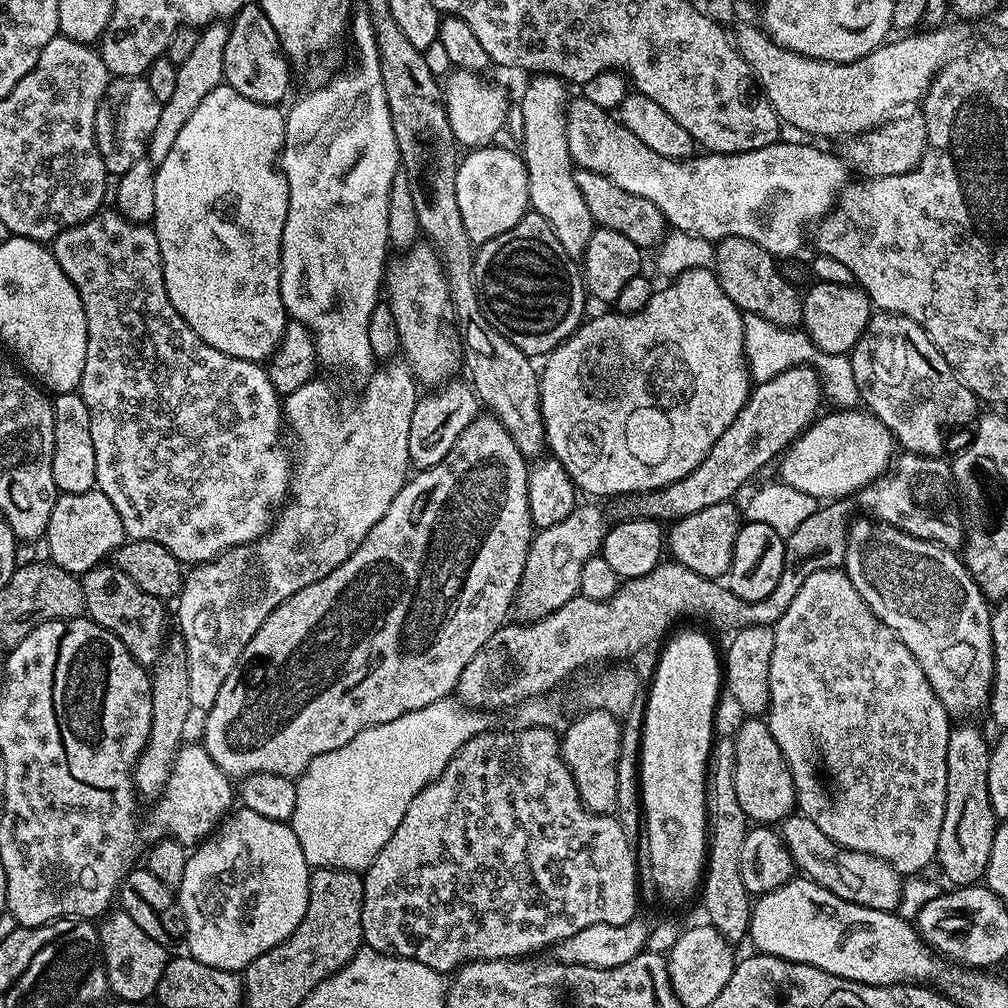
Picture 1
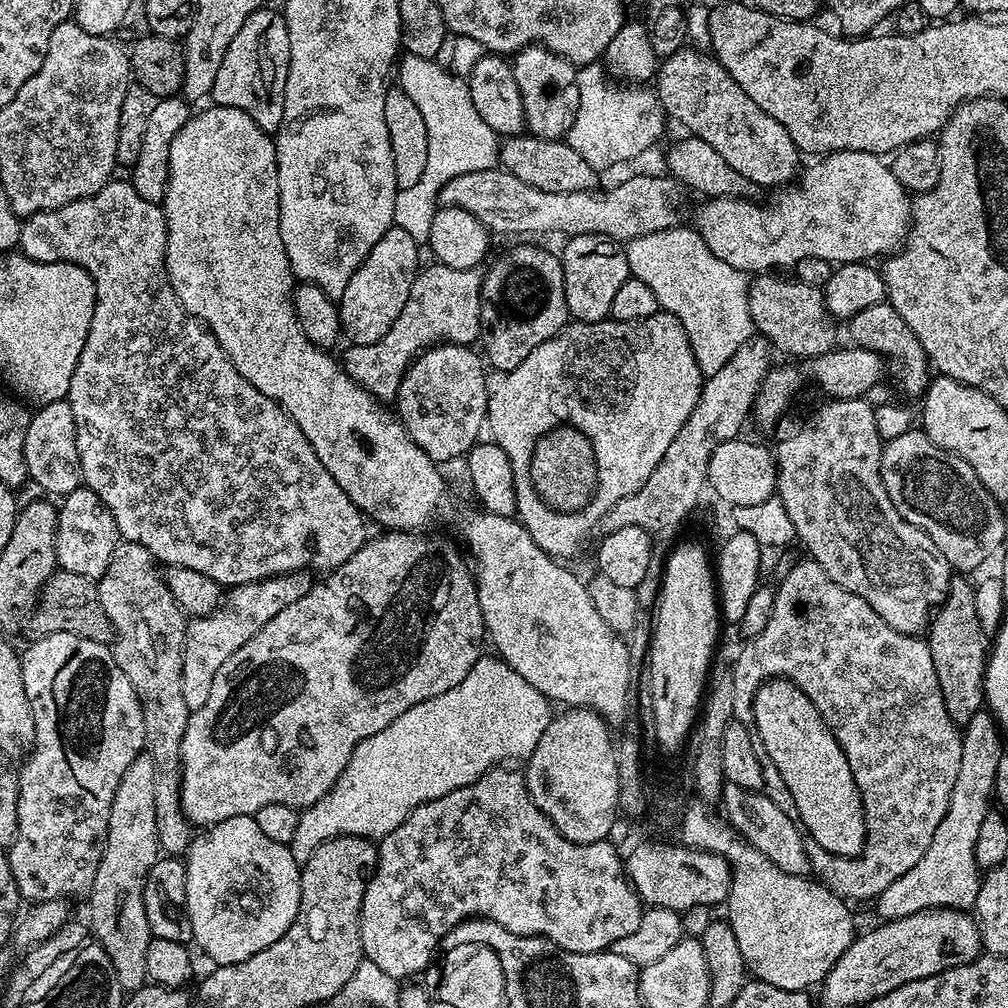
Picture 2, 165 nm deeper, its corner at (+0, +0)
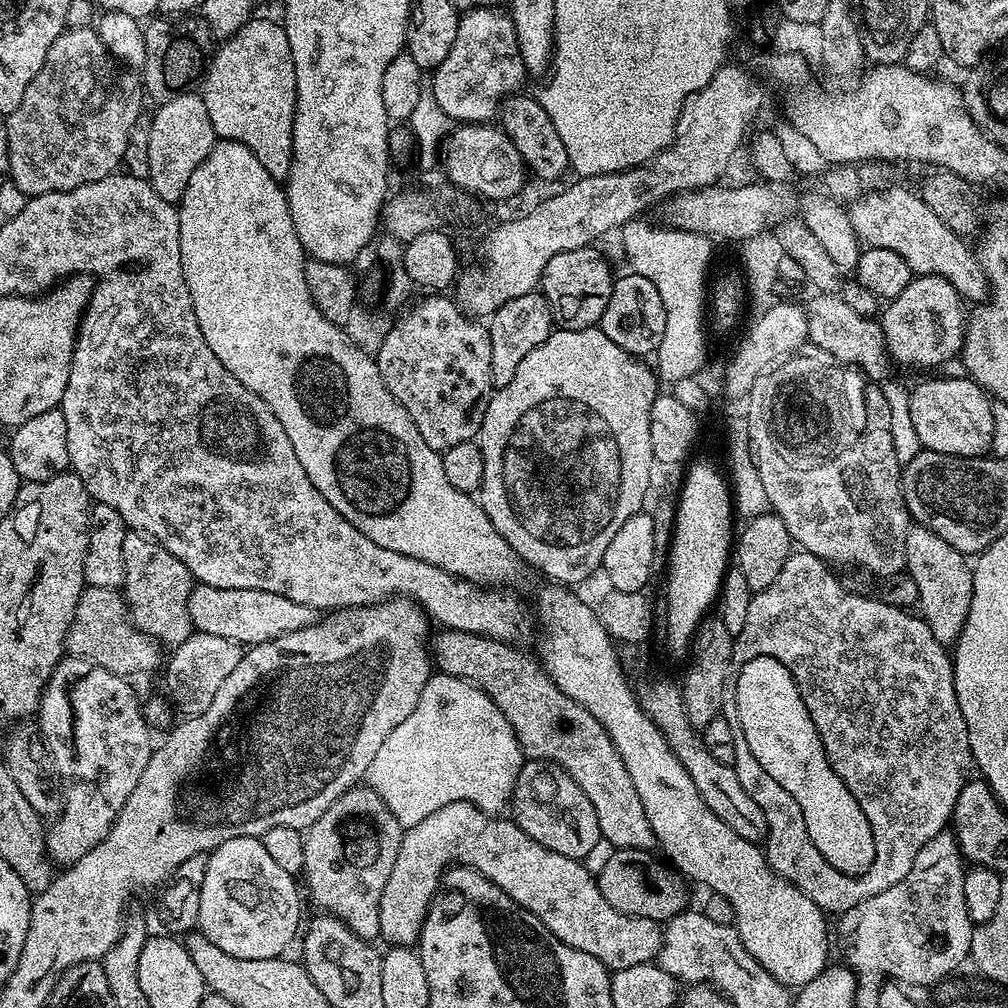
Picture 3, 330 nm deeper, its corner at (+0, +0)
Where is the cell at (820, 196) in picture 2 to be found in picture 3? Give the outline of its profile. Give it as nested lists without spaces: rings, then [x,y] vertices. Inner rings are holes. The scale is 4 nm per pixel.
[[[884,188],[881,192],[868,192],[857,195],[847,209],[850,222],[856,231],[861,245],[869,248],[889,248],[894,254],[906,258],[906,266],[916,276],[941,276],[958,290],[965,301],[983,303],[987,301],[988,279],[976,258],[969,241],[959,236],[942,218],[934,215],[934,210],[922,202],[915,191],[908,188]]]

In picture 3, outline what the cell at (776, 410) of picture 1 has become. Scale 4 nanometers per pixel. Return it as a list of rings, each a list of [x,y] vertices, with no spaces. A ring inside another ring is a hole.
[[[916,276],[894,299],[883,305],[878,323],[889,357],[908,368],[936,368],[961,355],[964,347],[966,301],[941,276]]]

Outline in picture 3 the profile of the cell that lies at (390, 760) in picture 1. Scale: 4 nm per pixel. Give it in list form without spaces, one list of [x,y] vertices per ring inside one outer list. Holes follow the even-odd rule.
[[[433,674],[426,686],[422,686],[422,694],[418,698],[418,706],[410,710],[410,718],[402,722],[382,742],[382,750],[374,754],[374,762],[370,762],[370,770],[366,777],[367,787],[372,788],[386,802],[390,814],[398,818],[401,829],[413,828],[426,814],[434,814],[442,806],[450,802],[470,802],[483,812],[503,813],[512,799],[512,791],[520,773],[520,767],[526,762],[524,751],[520,748],[518,738],[506,722],[502,710],[494,706],[494,702],[477,684],[463,680],[457,676]]]

